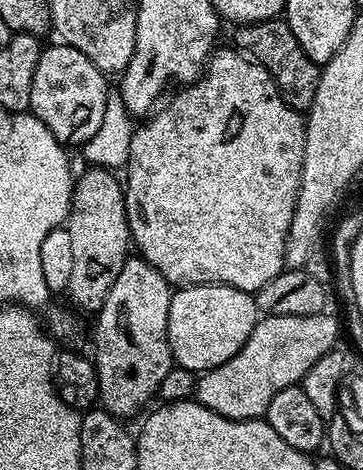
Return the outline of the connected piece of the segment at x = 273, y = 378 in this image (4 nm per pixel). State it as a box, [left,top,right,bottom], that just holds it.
[195,314,339,419]

